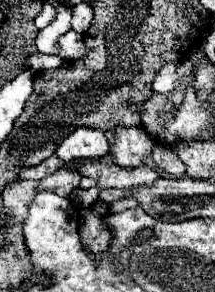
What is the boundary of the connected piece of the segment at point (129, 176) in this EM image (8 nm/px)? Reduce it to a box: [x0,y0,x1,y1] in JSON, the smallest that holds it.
[78,160,160,188]

